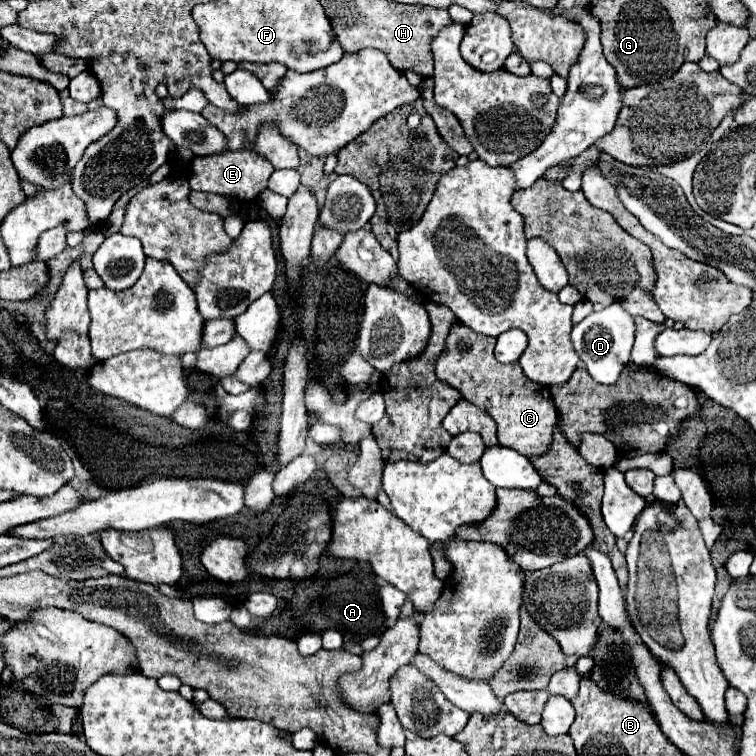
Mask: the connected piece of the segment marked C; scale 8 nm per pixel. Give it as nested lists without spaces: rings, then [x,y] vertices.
[[[454,324],[446,340],[446,348],[436,360],[436,376],[456,388],[464,400],[488,410],[498,424],[500,446],[512,448],[524,456],[544,454],[552,442],[552,428],[558,422],[558,412],[550,398],[550,390],[528,380],[518,362],[500,364],[494,358],[496,338],[478,334],[468,326]]]

